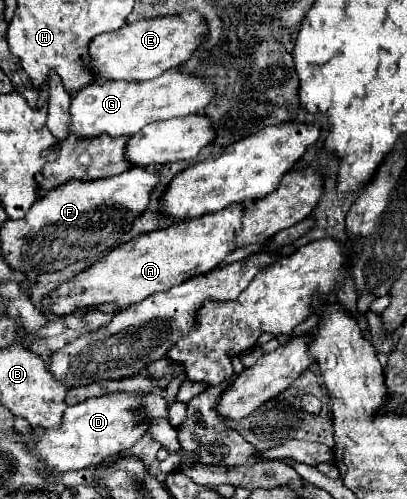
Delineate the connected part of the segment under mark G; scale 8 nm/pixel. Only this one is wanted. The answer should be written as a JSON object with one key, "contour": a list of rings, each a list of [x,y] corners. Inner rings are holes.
{"contour":[[[169,70],[147,82],[93,82],[71,98],[71,134],[79,138],[93,138],[103,132],[109,136],[133,136],[133,132],[139,132],[145,124],[203,112],[211,100],[213,82],[201,80],[201,76],[189,76],[181,70]]]}

